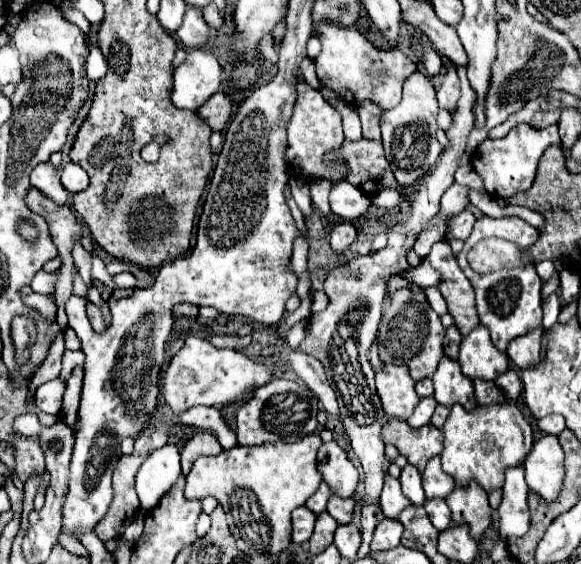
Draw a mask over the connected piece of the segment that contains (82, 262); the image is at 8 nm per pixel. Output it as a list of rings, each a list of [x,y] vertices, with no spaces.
[[[75,242],[75,248],[73,248],[73,259],[80,276],[87,285],[87,292],[89,292],[93,286],[93,280],[91,277],[91,254],[85,252],[83,246],[81,246],[79,242]]]

